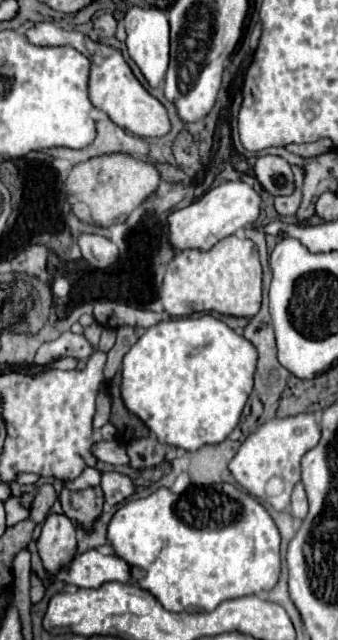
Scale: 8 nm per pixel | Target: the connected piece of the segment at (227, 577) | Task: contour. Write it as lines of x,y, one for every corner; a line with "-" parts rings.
232,483
192,485
190,489
186,489
180,495
172,493
166,487
160,487
158,491
154,491
152,495
148,495
144,499
132,499
114,513
114,517
112,517
110,525
108,525
108,539
110,539
116,555
130,565
132,579
142,589
150,591
168,611
178,611
178,609
184,609
184,607
194,607
194,609
200,609
200,611
214,611
222,601
274,589
274,585
278,583
278,577
280,577
280,531
274,525
274,519
270,517
270,513
264,509
264,505
256,497
252,497
250,493
246,493
246,489
242,489
238,485
232,485

